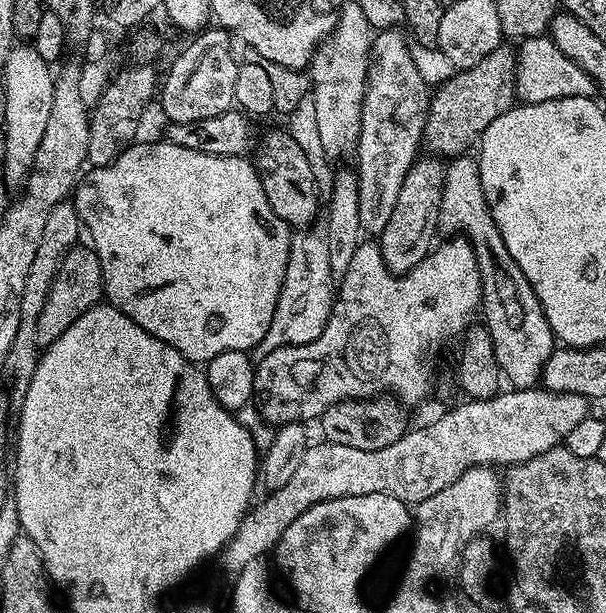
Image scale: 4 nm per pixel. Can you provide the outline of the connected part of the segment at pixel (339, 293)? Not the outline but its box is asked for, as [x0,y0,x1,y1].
[253,237,483,428]

